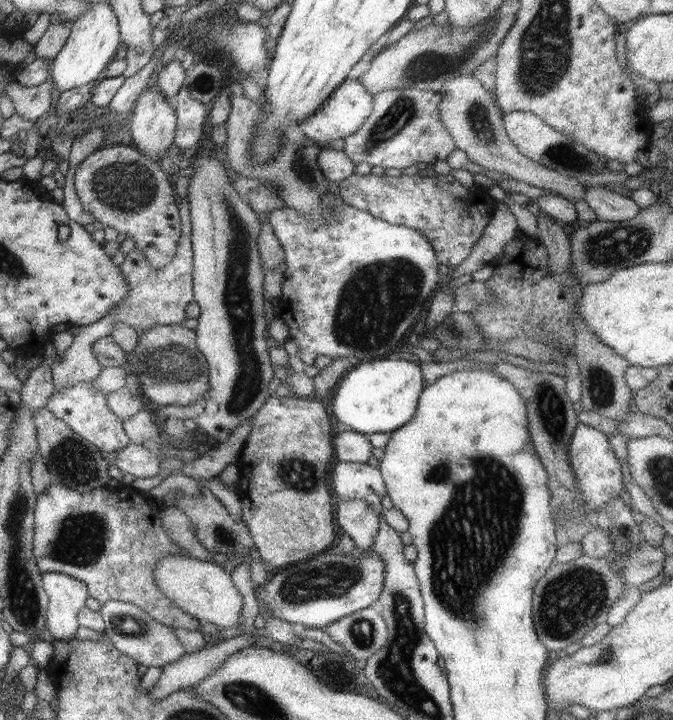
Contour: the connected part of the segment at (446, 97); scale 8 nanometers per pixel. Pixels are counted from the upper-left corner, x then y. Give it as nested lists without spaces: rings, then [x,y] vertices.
[[[461,74],[458,78],[446,80],[437,93],[441,96],[437,103],[439,118],[454,140],[456,148],[461,149],[472,163],[481,165],[483,169],[503,173],[513,180],[546,188],[571,201],[583,199],[586,187],[579,184],[575,178],[545,168],[517,150],[517,146],[507,138],[503,113],[496,105],[492,92],[485,91],[472,75]]]

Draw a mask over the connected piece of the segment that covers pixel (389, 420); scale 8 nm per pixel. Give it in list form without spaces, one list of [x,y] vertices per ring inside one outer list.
[[[385,358],[365,362],[339,380],[331,398],[331,412],[335,420],[359,434],[391,433],[411,420],[424,385],[419,365],[411,361]]]

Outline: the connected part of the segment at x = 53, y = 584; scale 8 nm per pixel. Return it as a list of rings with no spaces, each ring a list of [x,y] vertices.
[[[44,572],[40,576],[48,596],[46,629],[54,640],[69,640],[79,628],[76,614],[85,607],[88,596],[85,583],[59,572]]]

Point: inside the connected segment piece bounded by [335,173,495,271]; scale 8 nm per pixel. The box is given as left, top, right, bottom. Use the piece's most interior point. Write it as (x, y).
(451, 216)

